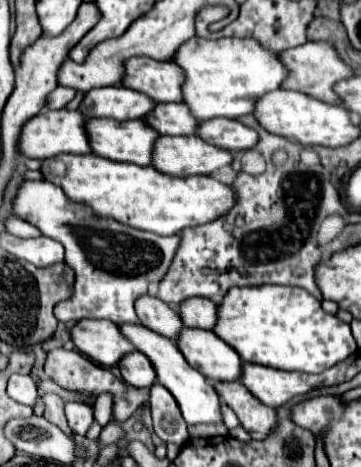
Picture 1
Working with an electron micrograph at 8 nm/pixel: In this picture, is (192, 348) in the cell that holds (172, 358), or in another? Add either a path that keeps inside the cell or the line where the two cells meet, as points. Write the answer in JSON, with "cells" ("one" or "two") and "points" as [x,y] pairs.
{"cells":"two","points":[[176,342],[180,353],[184,354],[184,359],[187,359],[192,367],[200,371],[213,384]]}

